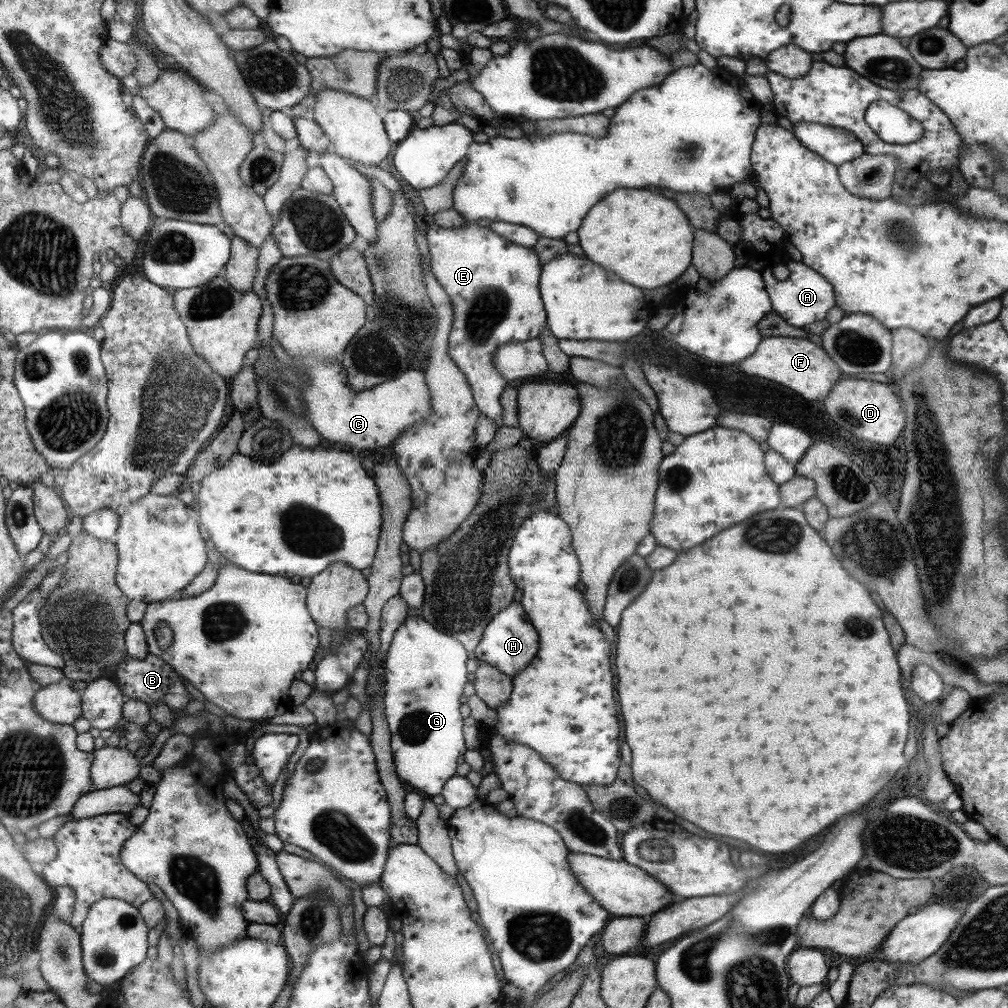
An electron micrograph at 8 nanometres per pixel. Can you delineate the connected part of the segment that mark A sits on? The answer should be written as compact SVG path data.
M788 260L785 265L790 270L790 274L785 280L778 280L773 272L772 266L766 265L762 271L766 286L769 289L770 298L773 299L774 312L782 316L790 326L804 329L804 326L824 320L828 310L834 308L834 292L832 292L832 283L829 279L815 271L813 267L806 266L806 263Z

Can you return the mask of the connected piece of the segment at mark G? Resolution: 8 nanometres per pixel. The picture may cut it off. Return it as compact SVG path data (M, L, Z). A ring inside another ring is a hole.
M420 614L406 618L398 626L386 654L384 704L396 773L402 783L409 784L417 789L417 792L428 793L431 797L440 794L446 782L456 775L458 758L466 752L464 736L462 736L464 718L460 716L460 706L462 706L460 698L464 686L468 684L466 660L468 654L463 644L458 642L458 639L438 630Z

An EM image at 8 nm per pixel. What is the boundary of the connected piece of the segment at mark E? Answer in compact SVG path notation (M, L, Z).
M476 221L464 222L464 226L460 226L460 228L442 228L442 226L438 226L438 224L434 223L428 230L426 238L429 244L428 259L432 271L436 275L438 282L444 287L446 294L449 294L454 306L453 331L449 335L449 351L451 358L453 358L453 362L461 368L461 371L467 376L467 379L469 379L480 412L486 414L490 420L494 420L494 424L498 424L496 425L496 428L502 428L503 404L501 403L501 398L505 389L508 388L506 386L508 380L502 378L502 376L499 375L498 370L496 370L496 367L493 366L493 356L504 344L509 344L510 342L522 342L540 337L541 331L545 330L546 326L548 326L548 314L545 310L545 304L542 300L540 291L541 272L543 267L541 266L538 254L534 252L533 248L526 248L525 246L510 242L509 239L504 238L504 236L500 234L496 234L496 232L490 230L488 227L480 226Z

